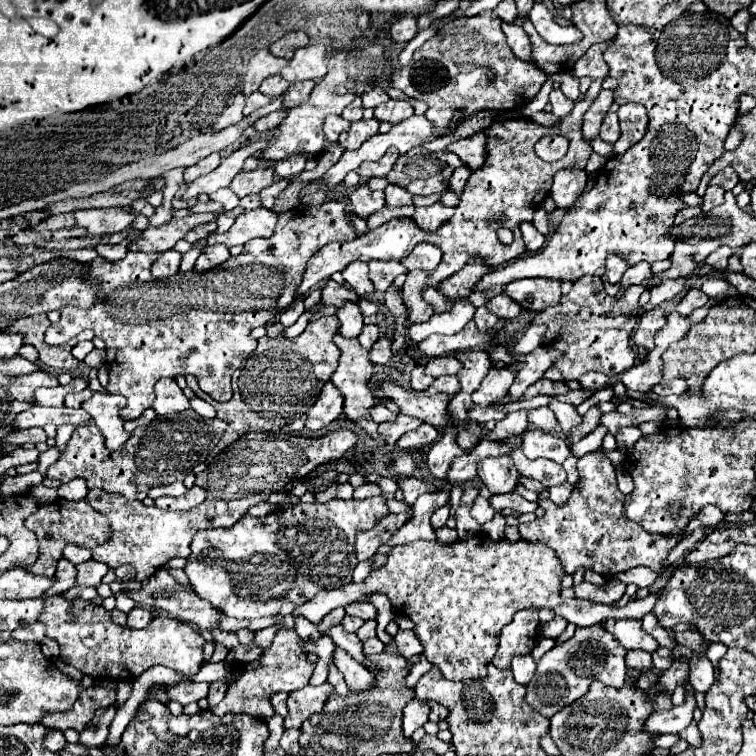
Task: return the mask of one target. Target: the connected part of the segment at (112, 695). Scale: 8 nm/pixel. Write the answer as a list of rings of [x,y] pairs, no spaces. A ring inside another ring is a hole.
[[[104,685],[83,689],[78,701],[74,703],[74,707],[70,711],[44,715],[42,725],[48,725],[52,729],[62,729],[62,731],[66,731],[66,729],[84,731],[86,727],[90,727],[96,711],[108,709],[114,703],[114,699],[116,699],[116,689],[110,689]]]

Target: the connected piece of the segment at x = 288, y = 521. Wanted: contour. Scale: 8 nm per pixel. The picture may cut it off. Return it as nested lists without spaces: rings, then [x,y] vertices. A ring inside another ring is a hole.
[[[370,497],[370,499],[364,499],[364,501],[328,501],[328,503],[312,503],[312,505],[306,505],[306,503],[300,503],[292,509],[286,509],[286,511],[274,511],[266,517],[252,517],[252,515],[246,515],[244,519],[240,519],[234,527],[230,529],[208,529],[208,531],[198,531],[194,541],[192,541],[192,555],[188,557],[188,565],[186,565],[186,575],[194,587],[194,591],[204,597],[206,601],[210,601],[214,607],[220,607],[228,617],[266,617],[266,615],[276,615],[280,611],[280,601],[288,601],[298,605],[298,595],[316,595],[318,591],[322,589],[332,589],[332,581],[330,579],[352,579],[352,571],[354,567],[358,565],[356,561],[356,553],[354,553],[354,539],[356,539],[356,533],[358,531],[366,531],[366,529],[372,529],[384,515],[388,515],[388,509],[386,509],[386,499],[384,497]]]

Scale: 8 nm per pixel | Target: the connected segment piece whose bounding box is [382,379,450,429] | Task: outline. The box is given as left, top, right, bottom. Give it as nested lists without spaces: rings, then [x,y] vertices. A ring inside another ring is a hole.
[[[386,379],[382,383],[382,391],[386,393],[386,397],[390,397],[398,407],[400,413],[404,415],[412,415],[416,419],[420,419],[422,423],[430,423],[436,429],[444,429],[448,423],[448,395],[438,393],[434,397],[428,397],[422,391],[412,391],[412,389],[404,389],[400,385],[396,385],[392,379]]]

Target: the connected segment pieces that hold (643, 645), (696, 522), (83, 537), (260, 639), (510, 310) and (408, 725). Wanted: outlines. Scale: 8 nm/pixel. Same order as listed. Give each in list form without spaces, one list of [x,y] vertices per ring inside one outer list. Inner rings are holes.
[[[610,619],[610,623],[604,623],[604,629],[610,631],[628,651],[630,649],[642,649],[654,653],[660,645],[642,629],[640,621],[636,619]]]
[[[708,505],[708,507],[704,507],[704,509],[700,511],[700,515],[696,515],[696,519],[692,519],[692,523],[688,525],[688,531],[686,531],[684,535],[690,535],[694,529],[698,529],[698,527],[702,527],[702,525],[706,525],[706,527],[716,527],[716,525],[720,525],[722,517],[724,517],[724,513],[716,511],[714,505]]]
[[[56,499],[52,503],[46,503],[42,505],[36,513],[32,513],[26,523],[24,523],[30,531],[36,533],[38,537],[38,543],[40,543],[40,557],[38,561],[28,567],[30,573],[34,575],[46,575],[46,577],[54,577],[54,571],[56,571],[56,563],[60,561],[62,557],[62,551],[68,543],[72,545],[78,545],[78,547],[86,547],[86,549],[94,549],[102,543],[106,543],[110,537],[112,537],[112,531],[110,531],[110,523],[108,519],[98,513],[90,503],[86,503],[84,499],[82,501],[66,501],[66,499]]]
[[[282,624],[273,625],[271,627],[255,631],[254,643],[262,648],[268,648],[277,631],[282,627]]]
[[[498,295],[498,297],[490,299],[490,301],[486,303],[486,309],[492,311],[492,313],[496,313],[496,315],[502,317],[502,319],[518,317],[518,315],[524,311],[524,309],[522,309],[514,299],[510,299],[508,295]]]
[[[412,699],[404,707],[404,737],[410,737],[418,727],[422,727],[428,721],[430,707],[418,699]]]

